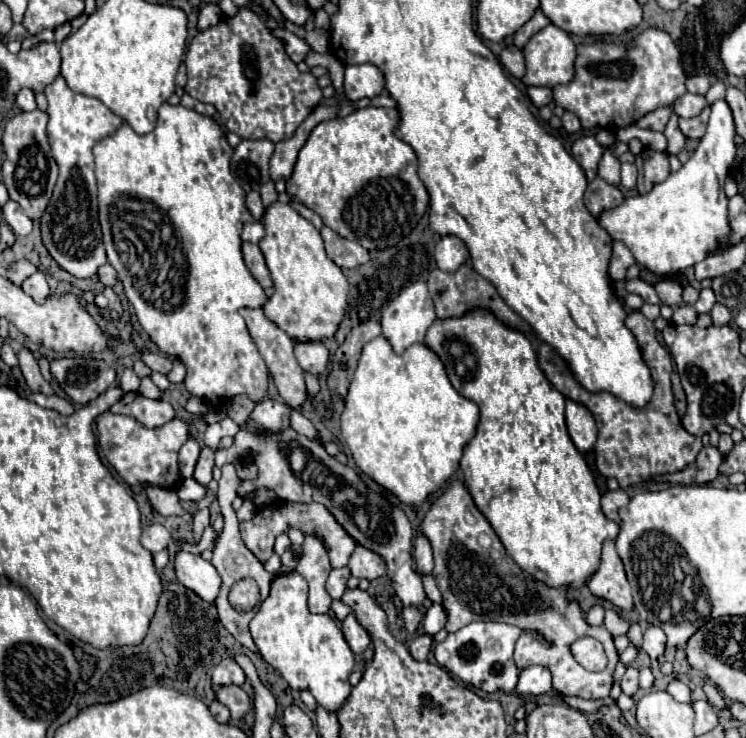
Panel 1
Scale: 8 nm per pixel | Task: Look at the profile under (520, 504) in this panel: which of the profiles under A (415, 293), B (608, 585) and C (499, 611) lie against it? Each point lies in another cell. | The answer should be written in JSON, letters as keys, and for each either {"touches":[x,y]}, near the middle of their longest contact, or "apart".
{"A":{"touches":[427,330]},"B":{"touches":[600,558]},"C":{"touches":[504,546]}}

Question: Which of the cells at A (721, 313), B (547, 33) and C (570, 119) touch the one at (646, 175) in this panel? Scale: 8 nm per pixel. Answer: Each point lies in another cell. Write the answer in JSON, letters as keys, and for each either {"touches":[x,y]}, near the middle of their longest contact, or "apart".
{"A":"apart","B":"apart","C":"apart"}

